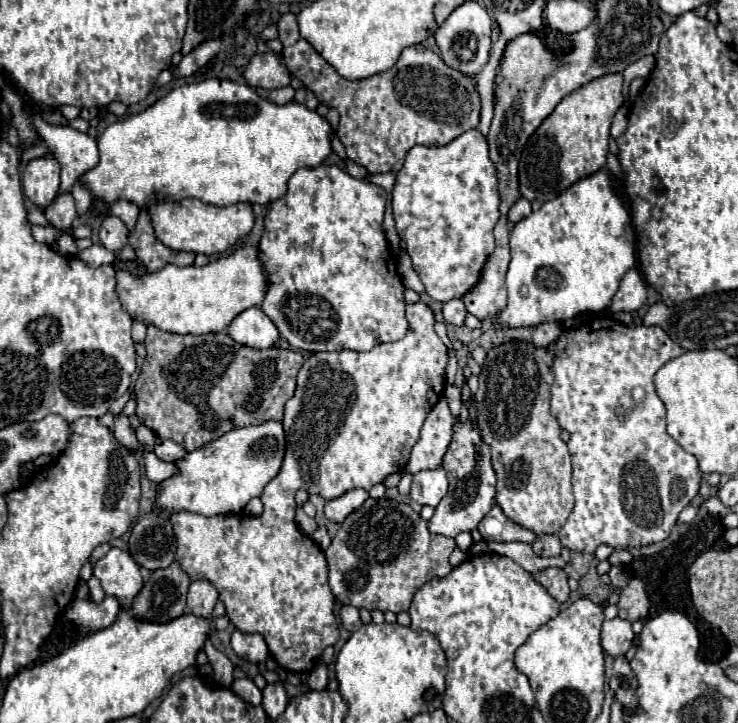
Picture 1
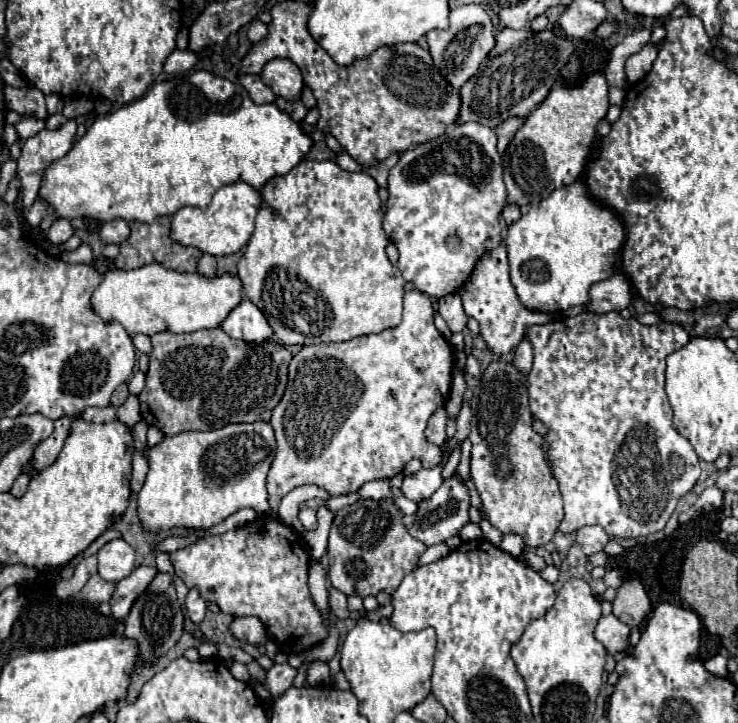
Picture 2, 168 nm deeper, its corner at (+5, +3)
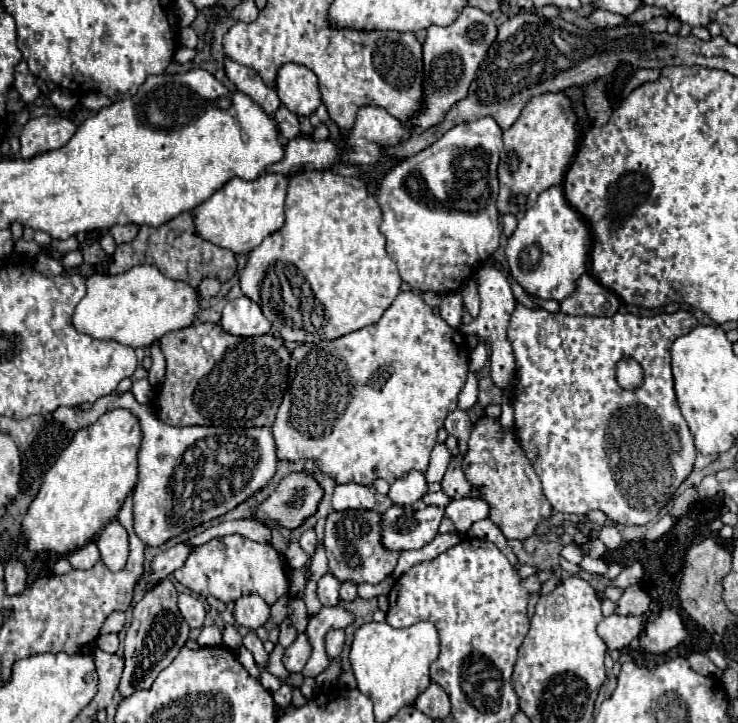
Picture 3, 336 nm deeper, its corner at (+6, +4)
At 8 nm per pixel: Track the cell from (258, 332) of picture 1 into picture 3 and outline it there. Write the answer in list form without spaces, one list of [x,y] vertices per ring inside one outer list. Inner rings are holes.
[[[242,296],[230,300],[222,310],[220,326],[234,336],[264,336],[270,332],[270,322],[264,318],[260,306],[250,302],[250,298]]]

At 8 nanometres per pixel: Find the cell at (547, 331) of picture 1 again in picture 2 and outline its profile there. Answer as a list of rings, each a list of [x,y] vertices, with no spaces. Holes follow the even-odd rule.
[[[523,339],[519,343],[519,347],[515,349],[515,357],[513,357],[513,367],[517,371],[523,371],[523,375],[527,375],[531,371],[531,363],[533,363],[533,347],[527,339]]]

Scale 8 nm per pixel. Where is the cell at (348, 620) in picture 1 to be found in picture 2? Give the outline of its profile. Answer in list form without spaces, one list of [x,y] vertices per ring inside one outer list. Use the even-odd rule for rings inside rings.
[[[335,587],[329,589],[329,607],[331,607],[331,613],[337,619],[347,619],[349,617],[349,611],[347,611],[347,595],[343,595]]]

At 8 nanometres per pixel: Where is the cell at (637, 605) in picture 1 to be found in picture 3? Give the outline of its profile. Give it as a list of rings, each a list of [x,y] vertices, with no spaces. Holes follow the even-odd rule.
[[[640,586],[624,588],[624,594],[616,602],[616,614],[620,616],[642,616],[650,610],[650,596]]]

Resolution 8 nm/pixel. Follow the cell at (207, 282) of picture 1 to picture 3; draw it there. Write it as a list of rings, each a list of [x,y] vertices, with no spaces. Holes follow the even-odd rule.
[[[140,264],[116,276],[94,274],[86,280],[86,296],[76,306],[72,324],[92,338],[110,338],[132,348],[150,346],[172,330],[194,324],[200,306],[200,292],[182,280],[164,276],[156,266]]]

